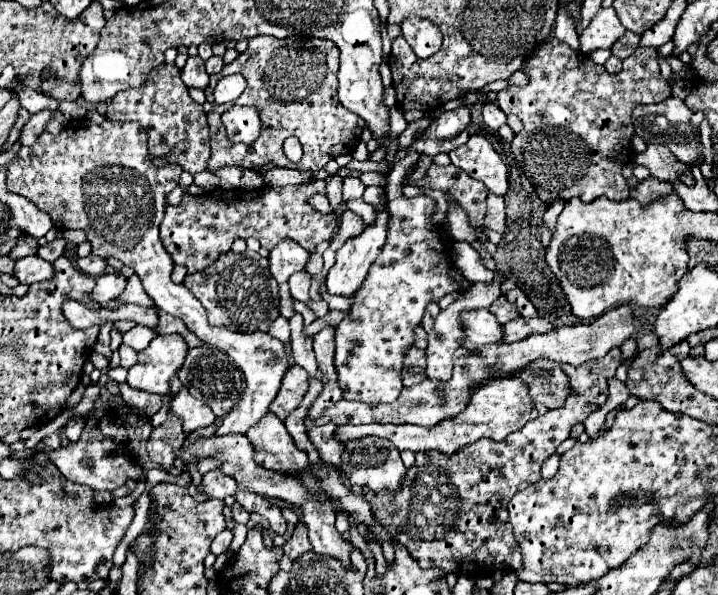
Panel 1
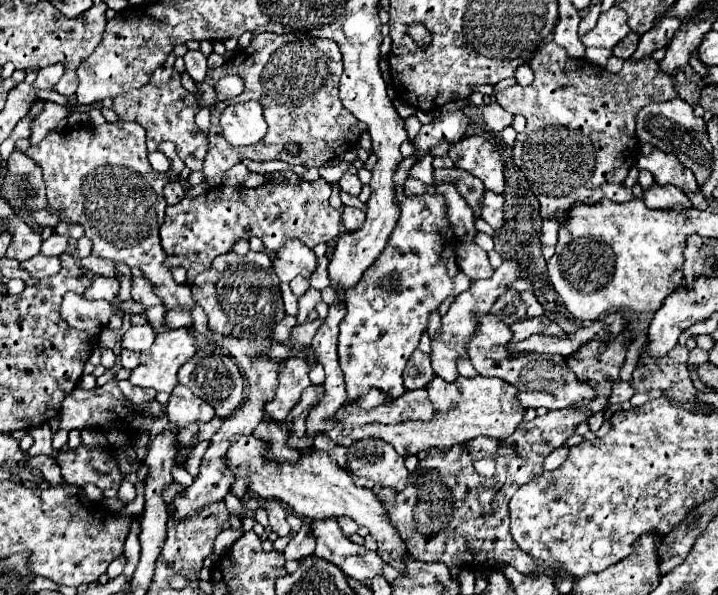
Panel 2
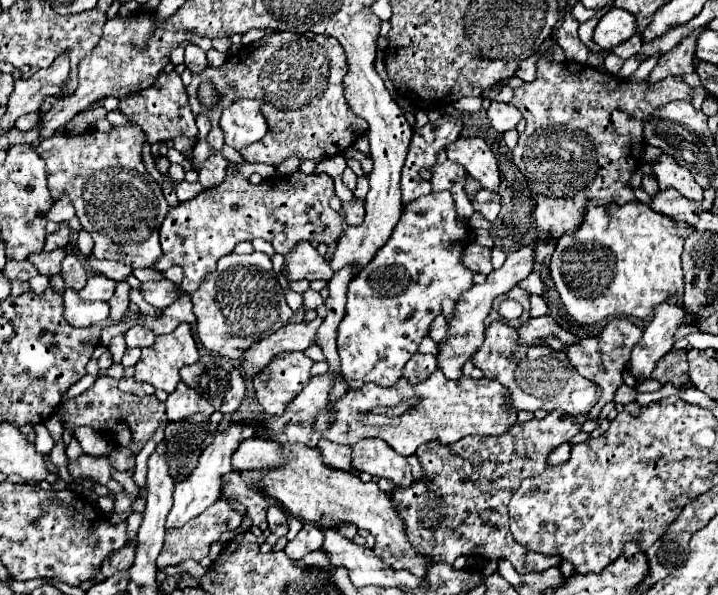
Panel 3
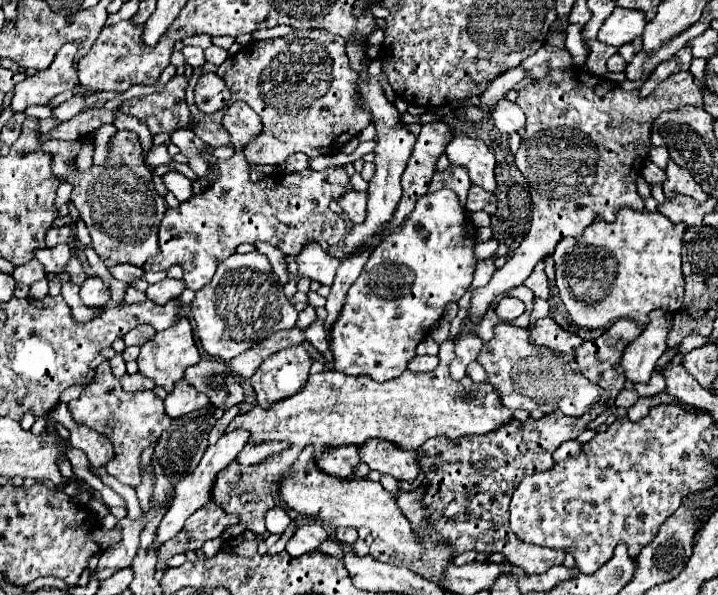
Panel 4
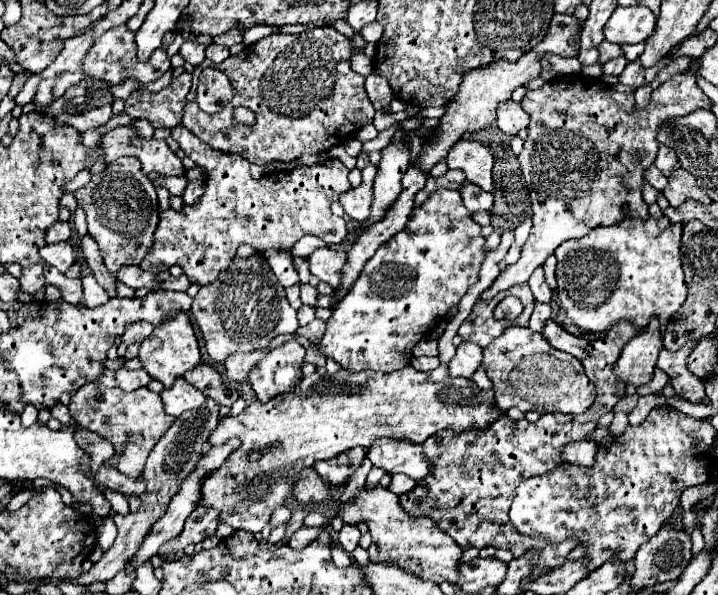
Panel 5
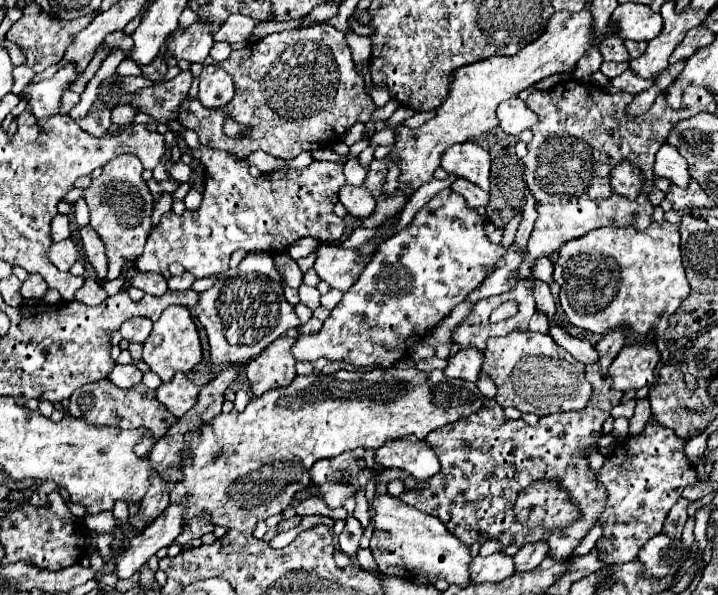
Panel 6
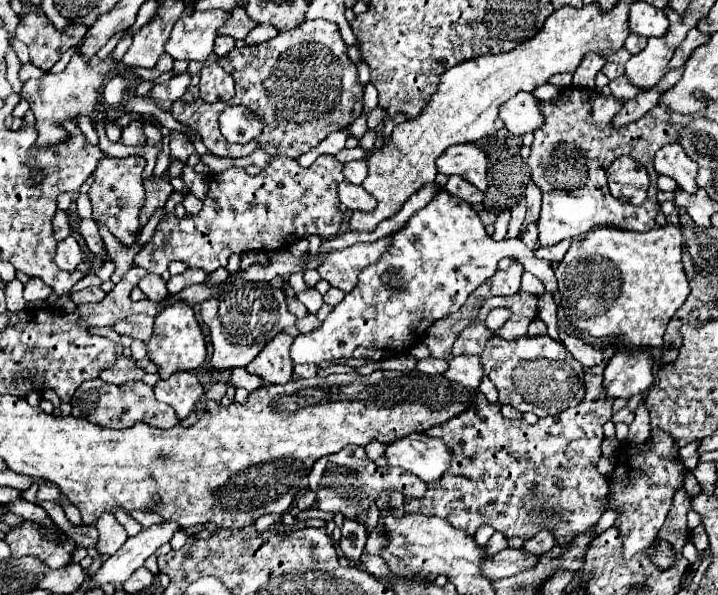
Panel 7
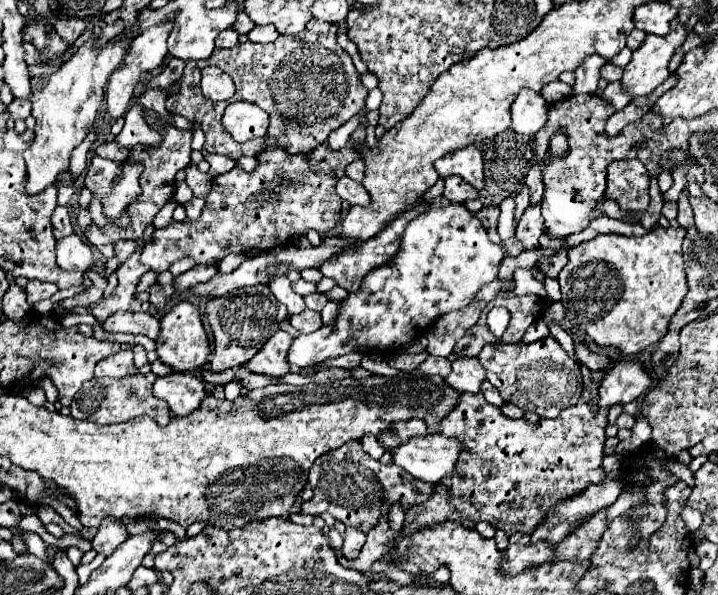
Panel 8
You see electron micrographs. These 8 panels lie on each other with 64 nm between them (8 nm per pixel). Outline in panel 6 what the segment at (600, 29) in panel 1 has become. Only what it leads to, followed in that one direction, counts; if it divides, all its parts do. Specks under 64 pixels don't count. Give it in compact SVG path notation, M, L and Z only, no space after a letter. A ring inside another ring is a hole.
M620 4L614 10L608 26L622 40L648 42L660 34L662 18L660 18L660 14L652 12L648 6Z

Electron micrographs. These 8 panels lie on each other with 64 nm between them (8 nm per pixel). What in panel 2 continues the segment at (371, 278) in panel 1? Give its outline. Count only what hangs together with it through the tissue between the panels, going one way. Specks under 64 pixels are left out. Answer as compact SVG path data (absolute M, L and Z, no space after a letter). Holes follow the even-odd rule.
M408 156L394 172L400 218L384 252L372 268L364 272L360 284L346 292L346 316L340 322L338 360L344 372L348 400L358 400L372 388L398 398L406 390L402 384L404 366L418 348L428 314L434 312L446 296L458 296L470 286L470 278L460 272L456 264L454 246L458 238L448 224L444 196L406 196L403 192L404 181L415 162L414 156Z

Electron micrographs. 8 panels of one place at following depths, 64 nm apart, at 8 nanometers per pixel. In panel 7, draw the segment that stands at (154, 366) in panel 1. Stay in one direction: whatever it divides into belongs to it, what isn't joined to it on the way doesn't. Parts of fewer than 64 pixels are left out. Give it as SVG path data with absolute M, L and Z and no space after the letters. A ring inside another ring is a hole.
M176 302L172 306L166 306L154 320L154 334L146 342L146 350L148 350L148 358L158 366L160 378L164 380L180 370L186 372L196 370L206 358L206 344L202 330L196 322L194 310L186 302Z

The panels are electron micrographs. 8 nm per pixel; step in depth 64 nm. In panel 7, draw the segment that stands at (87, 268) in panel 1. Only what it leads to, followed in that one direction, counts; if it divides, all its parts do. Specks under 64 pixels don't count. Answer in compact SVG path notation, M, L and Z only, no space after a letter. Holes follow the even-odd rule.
M146 274L140 282L138 282L138 288L150 298L150 300L164 300L168 296L168 290L166 290L166 282L162 280L162 276L156 276L156 274Z

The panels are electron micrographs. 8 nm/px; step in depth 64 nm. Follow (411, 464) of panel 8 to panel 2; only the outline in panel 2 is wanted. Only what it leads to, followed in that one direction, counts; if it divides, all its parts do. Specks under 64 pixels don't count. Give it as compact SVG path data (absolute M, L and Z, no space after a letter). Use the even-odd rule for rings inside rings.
M362 438L348 446L346 470L354 478L368 478L374 484L388 486L392 490L404 490L410 472L404 466L404 458L384 440Z

